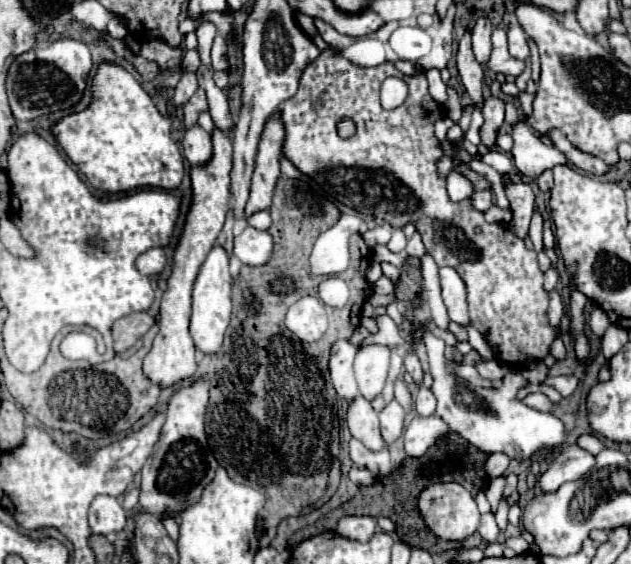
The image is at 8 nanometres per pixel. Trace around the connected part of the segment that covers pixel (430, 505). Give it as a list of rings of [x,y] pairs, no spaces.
[[[438,483],[430,485],[420,495],[420,511],[426,521],[426,525],[442,539],[448,541],[464,541],[478,529],[480,511],[476,507],[474,497],[460,485],[460,483]]]

